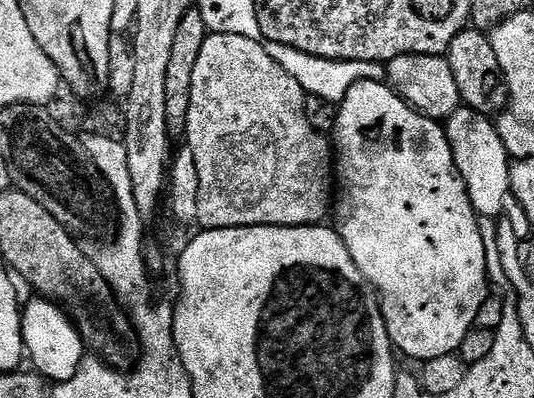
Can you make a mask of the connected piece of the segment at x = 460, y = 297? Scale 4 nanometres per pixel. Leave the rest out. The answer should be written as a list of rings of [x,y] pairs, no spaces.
[[[362,81],[351,87],[344,100],[338,105],[334,143],[338,148],[334,155],[334,183],[338,188],[338,198],[334,203],[334,219],[336,215],[334,230],[340,235],[340,240],[346,245],[354,265],[358,265],[371,290],[373,287],[377,291],[373,292],[379,298],[380,311],[384,314],[386,329],[393,348],[401,356],[409,355],[412,359],[420,359],[419,361],[457,354],[468,331],[476,327],[476,318],[482,305],[490,298],[488,247],[484,244],[484,235],[480,232],[482,223],[470,201],[468,190],[462,181],[462,173],[458,173],[458,165],[454,165],[454,153],[450,149],[450,141],[446,137],[443,126],[437,120],[428,119],[421,111],[413,109],[388,86],[387,82]]]

